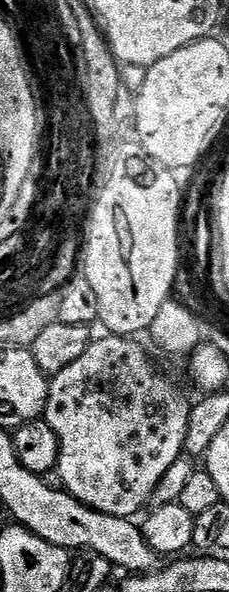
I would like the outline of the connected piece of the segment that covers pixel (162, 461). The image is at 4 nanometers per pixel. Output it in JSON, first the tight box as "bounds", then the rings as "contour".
{"bounds":[44,335,192,519],"contour":[[[110,335],[105,338],[95,338],[90,344],[88,353],[84,353],[84,357],[72,361],[72,365],[68,365],[68,369],[60,369],[60,373],[56,373],[49,380],[50,393],[46,402],[44,421],[58,438],[58,465],[56,470],[60,477],[64,477],[64,485],[68,494],[76,497],[76,501],[80,501],[100,513],[108,513],[112,517],[120,517],[121,519],[130,519],[145,503],[149,504],[153,500],[156,485],[160,485],[160,477],[164,477],[164,473],[168,473],[168,468],[178,459],[183,458],[186,449],[186,434],[188,433],[188,417],[190,416],[192,403],[191,400],[188,401],[182,396],[181,389],[154,364],[153,357],[138,344],[138,341],[121,335]]]}

